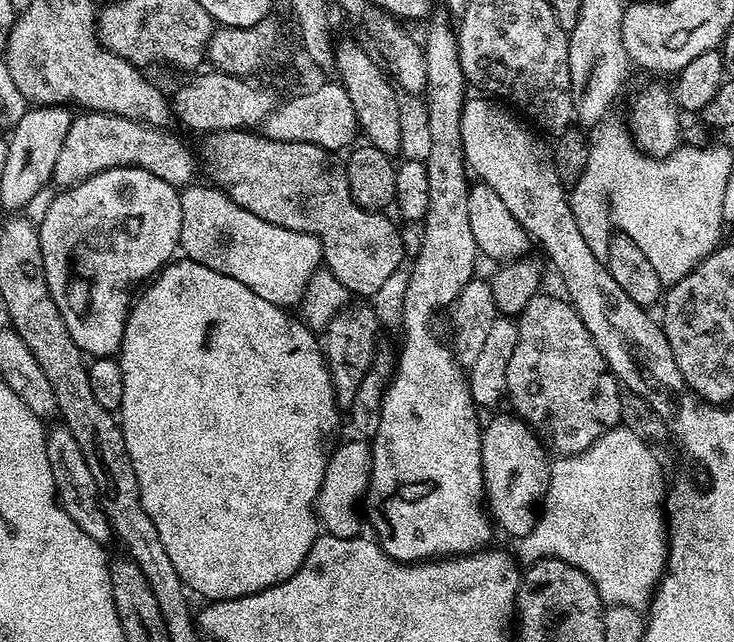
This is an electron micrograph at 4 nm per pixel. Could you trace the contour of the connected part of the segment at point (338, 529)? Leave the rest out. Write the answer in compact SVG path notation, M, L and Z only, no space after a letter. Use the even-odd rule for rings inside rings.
M353 439L344 444L339 443L328 457L323 486L314 505L321 527L329 535L338 538L357 536L364 527L363 510L372 469L372 447L365 439Z

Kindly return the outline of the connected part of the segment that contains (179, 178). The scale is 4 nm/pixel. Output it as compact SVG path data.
M83 111L73 117L70 133L66 134L66 142L56 159L52 180L57 187L72 187L96 173L132 167L150 170L150 174L162 178L162 182L187 186L197 179L196 166L198 170L197 153L195 156L187 142L168 128L155 128L112 113Z

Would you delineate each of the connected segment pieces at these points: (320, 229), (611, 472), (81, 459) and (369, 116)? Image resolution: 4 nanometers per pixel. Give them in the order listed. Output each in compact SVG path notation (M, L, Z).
M241 130L238 132L209 132L203 137L204 140L204 156L202 152L202 166L208 170L212 179L211 183L219 188L230 197L238 206L244 207L246 210L256 214L258 218L265 219L266 222L273 223L275 226L282 226L287 230L305 232L306 234L316 235L321 240L323 267L332 273L334 278L338 278L338 282L342 282L342 286L356 298L372 298L375 293L384 285L386 278L390 274L394 274L402 268L404 264L404 240L400 237L400 232L396 229L394 221L384 212L371 212L362 206L358 206L358 202L354 202L354 198L350 194L350 182L348 181L348 170L345 161L341 159L335 152L330 152L322 146L314 146L310 142L278 142L260 135L256 130Z
M617 426L598 438L585 452L551 461L549 488L533 529L518 540L524 562L561 560L578 566L594 582L605 605L622 604L647 609L656 594L668 559L666 539L666 483L664 472L648 444L632 428Z
M62 422L49 427L46 432L46 458L50 458L50 474L54 474L56 498L60 508L74 518L74 523L85 532L94 542L108 546L113 543L114 533L106 514L100 509L100 495L98 486L94 482L94 474L90 474L90 466L86 466L86 458L74 434L70 434L68 427Z
M337 39L334 45L335 75L346 94L350 94L350 102L354 102L354 114L363 139L388 156L395 157L396 151L404 144L404 116L400 113L400 100L396 97L397 85L383 67L380 69L376 65L375 58L358 41Z

